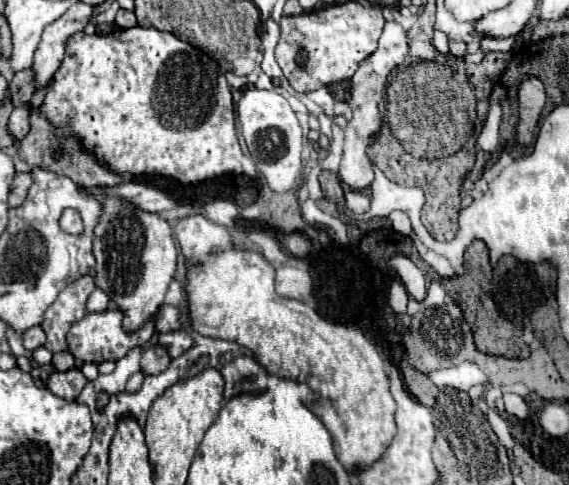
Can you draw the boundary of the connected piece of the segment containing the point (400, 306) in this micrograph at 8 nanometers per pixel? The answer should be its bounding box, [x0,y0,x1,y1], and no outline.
[389,280,409,316]

